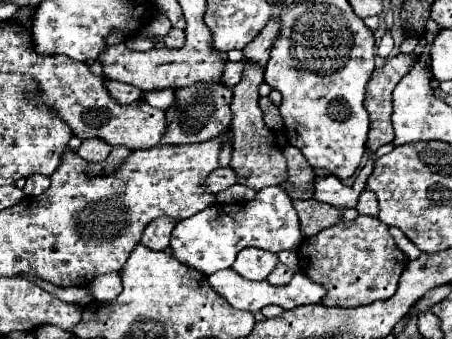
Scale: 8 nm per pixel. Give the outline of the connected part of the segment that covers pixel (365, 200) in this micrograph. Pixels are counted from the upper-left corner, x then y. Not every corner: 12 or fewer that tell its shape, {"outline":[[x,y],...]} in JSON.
{"outline":[[364,189],[356,209],[362,215],[378,217],[374,191]]}

